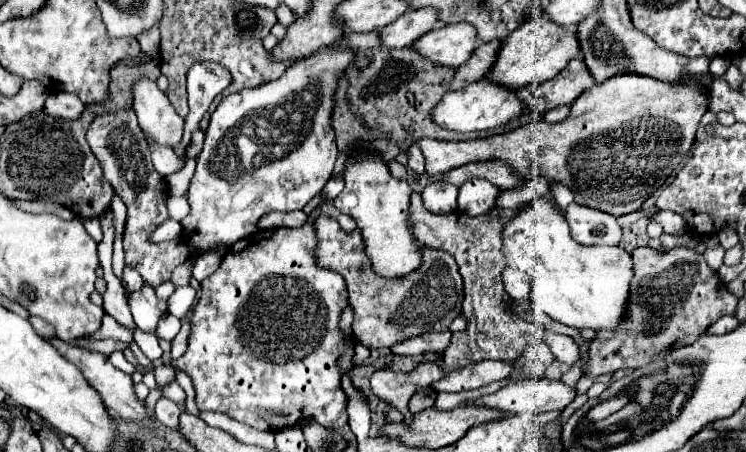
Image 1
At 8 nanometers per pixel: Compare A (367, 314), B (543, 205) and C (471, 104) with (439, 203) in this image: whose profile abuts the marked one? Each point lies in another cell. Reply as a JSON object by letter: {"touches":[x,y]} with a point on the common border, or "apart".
{"A":"apart","B":"apart","C":"apart"}

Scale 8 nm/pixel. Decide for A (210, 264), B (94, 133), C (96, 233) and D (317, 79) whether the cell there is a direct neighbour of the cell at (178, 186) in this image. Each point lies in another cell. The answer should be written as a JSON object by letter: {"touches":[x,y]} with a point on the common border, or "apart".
{"A":"apart","B":{"touches":[167,186]},"C":"apart","D":{"touches":[192,176]}}

